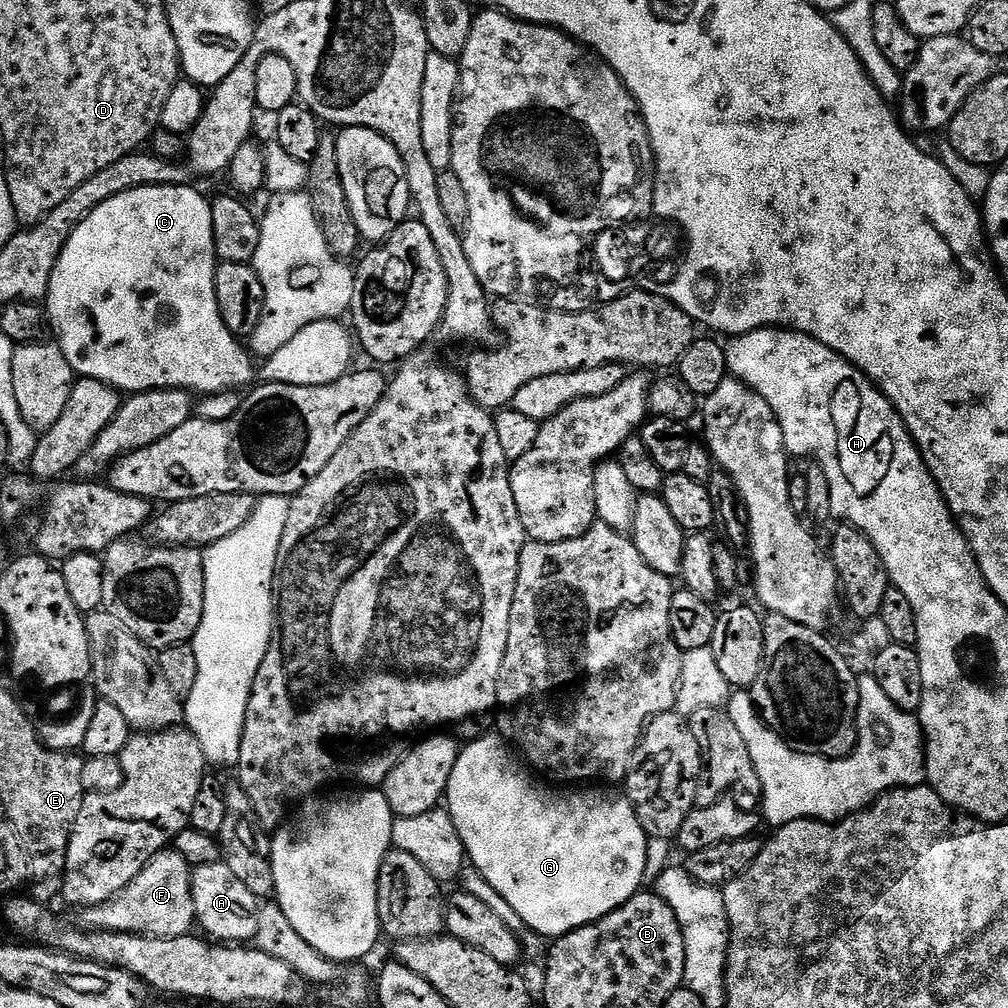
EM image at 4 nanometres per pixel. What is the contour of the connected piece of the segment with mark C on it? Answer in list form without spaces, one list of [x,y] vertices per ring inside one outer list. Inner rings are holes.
[[[179,182],[155,184],[154,186],[131,188],[102,202],[102,206],[95,208],[70,234],[70,238],[54,266],[54,274],[50,278],[46,297],[46,316],[50,321],[51,331],[52,328],[56,331],[55,339],[66,354],[72,371],[80,378],[101,380],[103,384],[109,384],[111,388],[124,394],[154,392],[157,388],[183,388],[192,394],[197,394],[196,392],[228,392],[231,388],[245,387],[244,389],[247,389],[253,383],[253,381],[251,382],[253,357],[245,345],[245,349],[240,345],[243,343],[238,339],[236,333],[224,324],[216,297],[217,263],[212,206],[209,197],[204,197],[198,189],[187,188],[186,185],[179,184]]]

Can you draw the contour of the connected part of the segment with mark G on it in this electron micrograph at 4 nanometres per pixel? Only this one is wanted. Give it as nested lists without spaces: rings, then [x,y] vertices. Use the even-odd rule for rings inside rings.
[[[480,736],[473,744],[464,744],[460,750],[458,762],[454,762],[454,774],[450,774],[450,782],[446,793],[446,811],[452,817],[454,826],[464,843],[464,850],[471,867],[477,868],[481,874],[510,902],[510,906],[520,915],[521,921],[529,924],[536,932],[541,932],[544,936],[559,938],[572,932],[576,928],[581,928],[587,924],[593,924],[596,920],[601,920],[603,916],[621,908],[630,897],[641,891],[644,884],[644,871],[646,870],[646,850],[650,839],[638,814],[636,807],[632,805],[631,799],[620,792],[611,792],[608,786],[568,786],[563,792],[560,788],[547,788],[544,784],[539,784],[532,775],[533,769],[518,755],[517,749],[511,743],[507,744],[500,736]]]

